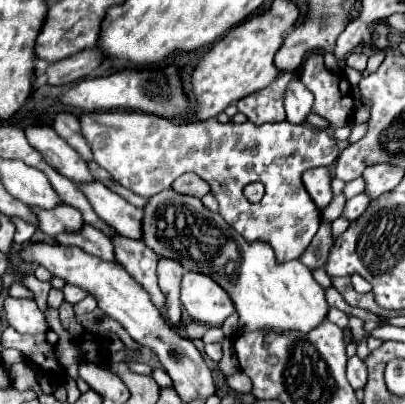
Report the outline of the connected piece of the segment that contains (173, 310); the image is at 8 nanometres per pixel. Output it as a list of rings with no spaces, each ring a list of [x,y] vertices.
[[[159,257],[157,263],[157,281],[159,289],[167,297],[167,317],[171,323],[181,321],[181,303],[179,303],[179,281],[183,277],[183,267],[179,261],[171,261],[169,257]]]

